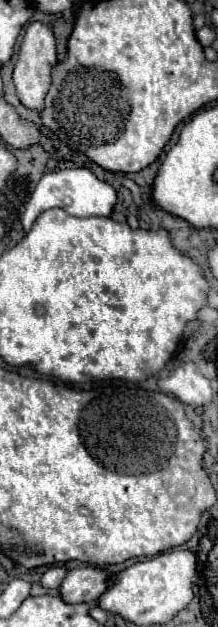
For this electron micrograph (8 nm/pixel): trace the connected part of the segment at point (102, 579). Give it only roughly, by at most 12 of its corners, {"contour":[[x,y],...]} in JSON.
{"contour":[[96,567],[66,573],[64,603],[94,603],[112,577]]}

